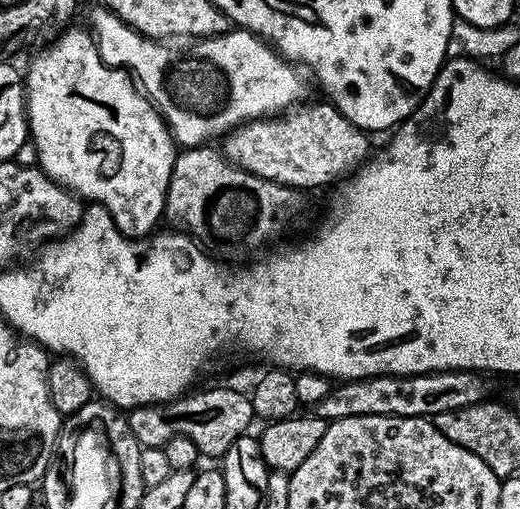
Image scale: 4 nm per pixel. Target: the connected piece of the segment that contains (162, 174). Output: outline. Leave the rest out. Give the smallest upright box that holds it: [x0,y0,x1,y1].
[24,26,176,238]

